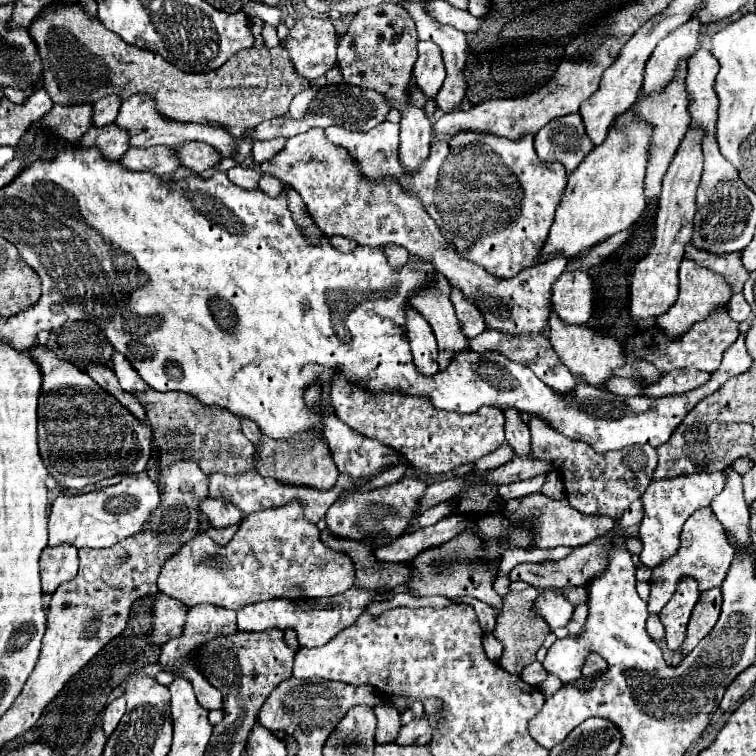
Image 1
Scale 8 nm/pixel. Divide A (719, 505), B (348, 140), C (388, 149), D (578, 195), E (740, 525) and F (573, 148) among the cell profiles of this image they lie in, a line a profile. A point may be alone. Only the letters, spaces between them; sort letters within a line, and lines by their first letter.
A E
B C
D
F

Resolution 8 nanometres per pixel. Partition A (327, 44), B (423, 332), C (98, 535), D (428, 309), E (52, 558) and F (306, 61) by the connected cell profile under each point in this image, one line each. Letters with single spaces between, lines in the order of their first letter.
A F
B
C
D
E

